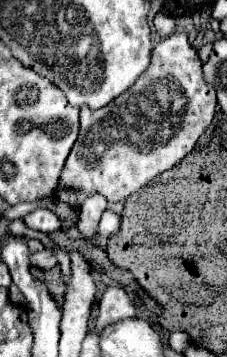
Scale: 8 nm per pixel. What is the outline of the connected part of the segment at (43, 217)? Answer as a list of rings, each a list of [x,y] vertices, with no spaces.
[[[36,209],[24,217],[26,227],[34,231],[44,231],[44,233],[56,233],[60,231],[60,219],[48,211],[48,209]]]

